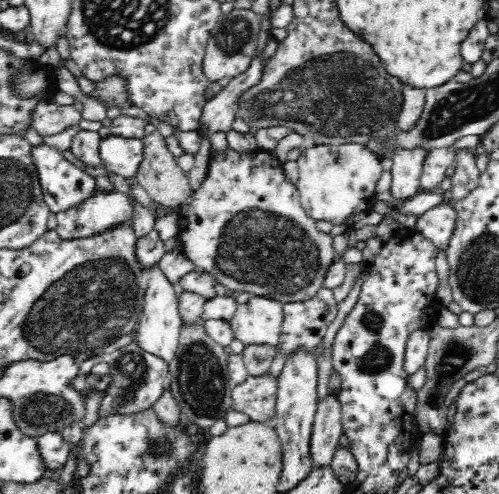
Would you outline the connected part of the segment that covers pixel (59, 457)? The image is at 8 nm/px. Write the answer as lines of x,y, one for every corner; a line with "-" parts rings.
46,433
35,439
38,458
45,471
56,471
62,468
70,455
69,444
59,433

